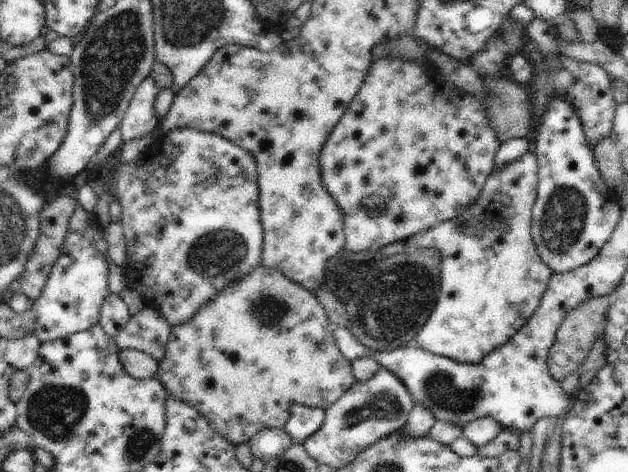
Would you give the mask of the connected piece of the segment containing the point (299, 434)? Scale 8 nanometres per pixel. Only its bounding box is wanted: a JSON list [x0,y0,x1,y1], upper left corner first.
[283,404,325,447]

